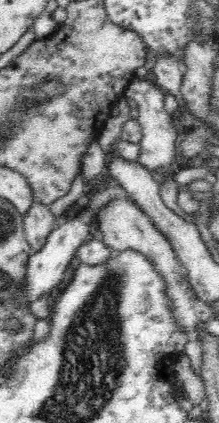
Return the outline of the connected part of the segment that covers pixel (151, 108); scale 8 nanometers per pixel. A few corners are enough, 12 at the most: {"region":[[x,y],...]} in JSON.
{"region":[[152,73],[135,76],[125,96],[139,107],[138,163],[172,166],[179,134],[163,110]]}

